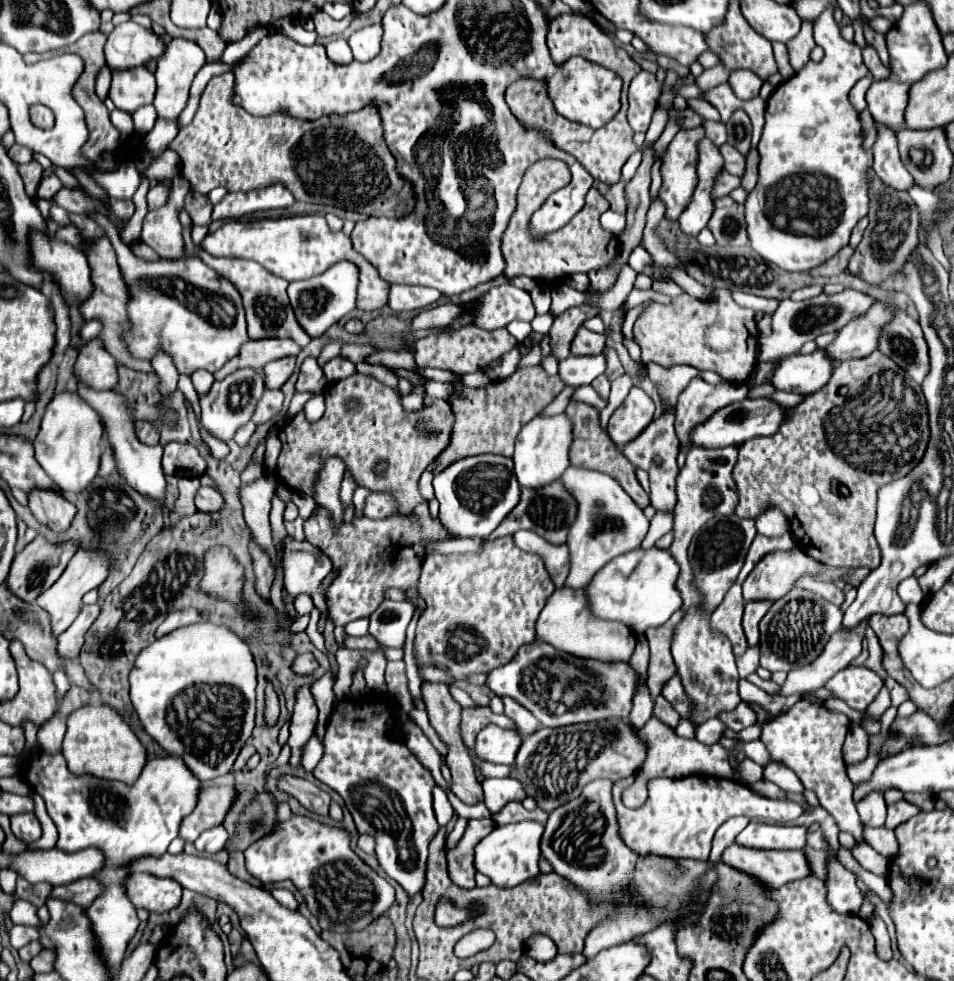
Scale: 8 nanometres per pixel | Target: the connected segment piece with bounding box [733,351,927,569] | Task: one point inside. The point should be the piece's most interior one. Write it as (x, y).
(823, 468)

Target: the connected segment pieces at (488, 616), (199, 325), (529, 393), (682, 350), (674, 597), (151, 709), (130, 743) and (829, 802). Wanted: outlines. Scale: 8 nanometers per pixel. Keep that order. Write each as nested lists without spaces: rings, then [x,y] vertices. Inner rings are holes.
[[[509,535],[481,541],[479,553],[427,555],[419,577],[425,611],[415,635],[417,663],[441,667],[455,679],[509,663],[523,645],[535,641],[535,621],[553,591],[555,583],[543,559],[521,551]]]
[[[183,227],[185,249],[183,249],[183,255],[179,259],[147,261],[147,259],[135,257],[131,253],[131,249],[119,239],[119,235],[115,231],[111,231],[107,237],[111,239],[111,245],[117,253],[117,263],[119,263],[123,281],[127,285],[127,293],[129,293],[129,301],[127,301],[129,329],[123,331],[121,341],[125,343],[125,347],[133,359],[151,361],[157,355],[157,351],[163,351],[163,353],[171,355],[179,375],[191,375],[197,369],[205,369],[209,373],[215,373],[229,359],[239,355],[241,345],[249,341],[241,297],[231,283],[223,281],[223,277],[219,277],[213,269],[209,269],[199,259],[199,251],[191,239],[191,227]]]
[[[531,367],[531,369],[519,369],[511,377],[487,385],[483,389],[471,389],[455,381],[455,387],[459,391],[457,397],[449,401],[453,413],[455,413],[455,433],[451,435],[451,445],[425,469],[425,473],[419,479],[419,491],[429,503],[435,499],[433,493],[433,477],[435,473],[447,469],[447,465],[471,457],[471,455],[481,455],[481,453],[497,453],[503,457],[513,457],[513,445],[515,437],[519,435],[521,427],[531,421],[545,405],[549,405],[561,391],[563,391],[563,381],[559,377],[549,377],[543,367]]]
[[[713,287],[713,297],[709,301],[695,299],[689,293],[681,293],[671,299],[669,305],[653,301],[649,307],[641,311],[633,325],[633,341],[641,347],[641,361],[657,363],[661,367],[673,367],[673,365],[693,365],[703,371],[715,371],[727,381],[743,383],[753,367],[755,367],[755,349],[757,349],[757,323],[755,313],[747,311],[745,307],[739,307],[733,301],[733,295],[729,289],[717,289]],[[715,321],[727,321],[731,329],[735,331],[735,337],[739,337],[739,343],[729,353],[713,353],[703,343],[703,331],[715,323]]]
[[[649,547],[649,549],[633,549],[609,561],[603,569],[599,569],[589,581],[585,595],[589,601],[589,609],[595,617],[607,621],[621,621],[633,633],[643,635],[651,627],[661,627],[669,621],[669,617],[683,607],[681,593],[677,589],[679,563],[673,559],[667,549]]]
[[[195,623],[195,625],[187,625],[183,629],[175,629],[175,633],[169,633],[167,637],[161,637],[157,641],[153,641],[149,647],[145,647],[139,657],[135,659],[135,665],[129,673],[129,697],[131,697],[131,703],[135,707],[135,713],[143,725],[143,729],[169,753],[169,755],[177,755],[185,761],[185,765],[191,769],[191,773],[199,779],[215,779],[219,775],[225,775],[231,771],[233,767],[233,761],[237,759],[241,747],[245,745],[247,737],[251,735],[253,731],[253,721],[255,721],[255,685],[257,685],[257,679],[255,679],[255,663],[253,663],[253,657],[251,657],[251,651],[247,647],[247,643],[243,639],[239,639],[233,631],[229,631],[227,627],[219,627],[219,625],[213,625],[213,623]]]
[[[85,705],[67,717],[67,733],[63,739],[63,757],[71,773],[93,775],[107,781],[123,781],[131,785],[145,767],[145,747],[139,743],[129,725],[107,705]]]
[[[797,701],[791,711],[775,715],[769,719],[769,723],[765,721],[757,721],[757,725],[761,727],[761,741],[767,747],[771,761],[775,763],[783,763],[785,767],[789,767],[791,771],[795,771],[795,775],[801,779],[801,783],[805,785],[805,789],[813,789],[821,801],[821,805],[835,817],[837,825],[841,831],[849,831],[855,835],[855,839],[863,839],[861,837],[861,821],[859,821],[859,813],[855,809],[855,801],[853,801],[853,783],[849,781],[847,773],[845,773],[845,765],[843,765],[843,755],[841,755],[841,745],[845,741],[845,735],[849,731],[849,719],[843,713],[835,713],[825,709],[823,705],[813,705],[809,701]]]

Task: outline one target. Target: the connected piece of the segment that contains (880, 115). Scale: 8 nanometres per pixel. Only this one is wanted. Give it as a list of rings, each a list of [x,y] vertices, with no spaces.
[[[893,77],[873,81],[873,85],[867,91],[869,113],[875,117],[875,121],[889,125],[893,129],[901,129],[903,111],[907,107],[907,91],[909,85]]]

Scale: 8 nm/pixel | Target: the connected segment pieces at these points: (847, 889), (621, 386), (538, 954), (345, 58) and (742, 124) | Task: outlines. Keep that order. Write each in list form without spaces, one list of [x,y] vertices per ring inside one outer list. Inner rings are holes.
[[[829,857],[827,861],[827,903],[837,911],[845,915],[857,915],[861,909],[863,893],[857,887],[855,875],[845,869],[837,859]]]
[[[624,374],[611,382],[608,404],[599,411],[600,426],[606,430],[612,413],[623,403],[633,384],[629,375]]]
[[[531,935],[525,941],[525,955],[533,957],[535,961],[549,961],[557,955],[557,947],[547,935]]]
[[[335,39],[331,43],[327,43],[327,57],[335,63],[335,65],[347,65],[353,61],[353,55],[351,55],[351,49],[347,45],[345,39]]]
[[[743,109],[733,111],[731,119],[725,123],[727,125],[727,143],[735,145],[739,153],[747,153],[751,145],[751,121]]]

